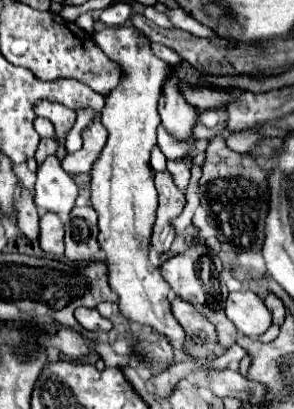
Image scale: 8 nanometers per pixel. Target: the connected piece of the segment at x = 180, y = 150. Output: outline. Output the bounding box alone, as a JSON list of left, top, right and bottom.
[158,123,194,159]

